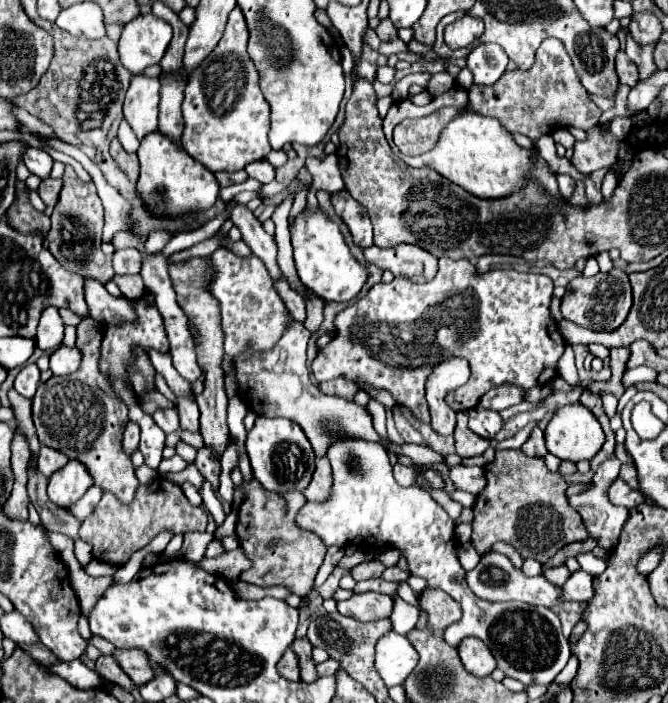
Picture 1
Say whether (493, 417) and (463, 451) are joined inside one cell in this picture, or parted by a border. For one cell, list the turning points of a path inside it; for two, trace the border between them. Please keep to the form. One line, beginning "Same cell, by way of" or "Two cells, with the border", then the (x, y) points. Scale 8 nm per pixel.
Two cells, with the border (467, 411), (469, 416), (468, 426), (470, 427), (470, 430), (478, 434), (478, 436), (481, 436), (482, 438), (491, 441)

